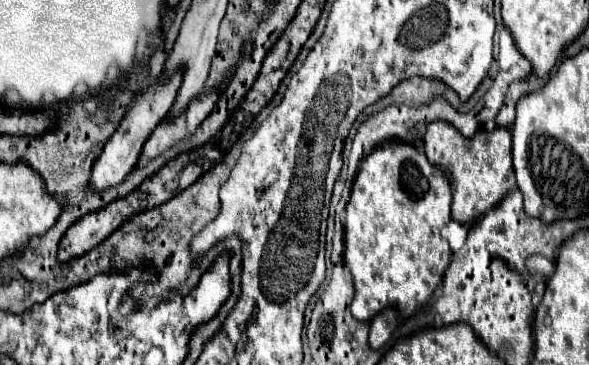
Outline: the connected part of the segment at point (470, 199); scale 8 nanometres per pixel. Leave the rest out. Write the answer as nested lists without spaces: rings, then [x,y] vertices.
[[[434,121],[424,135],[424,153],[436,167],[442,169],[452,187],[452,219],[468,225],[480,219],[488,209],[498,205],[502,197],[516,185],[512,169],[512,135],[508,129],[478,131],[472,139],[464,139],[450,123]]]

